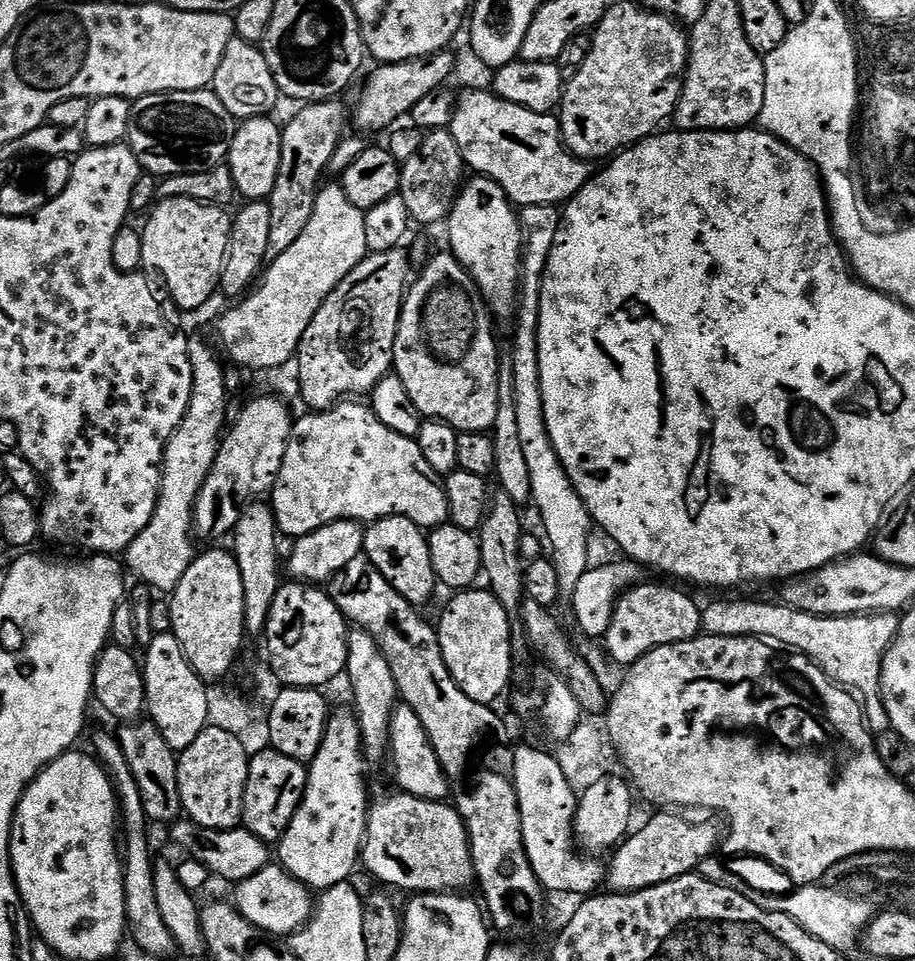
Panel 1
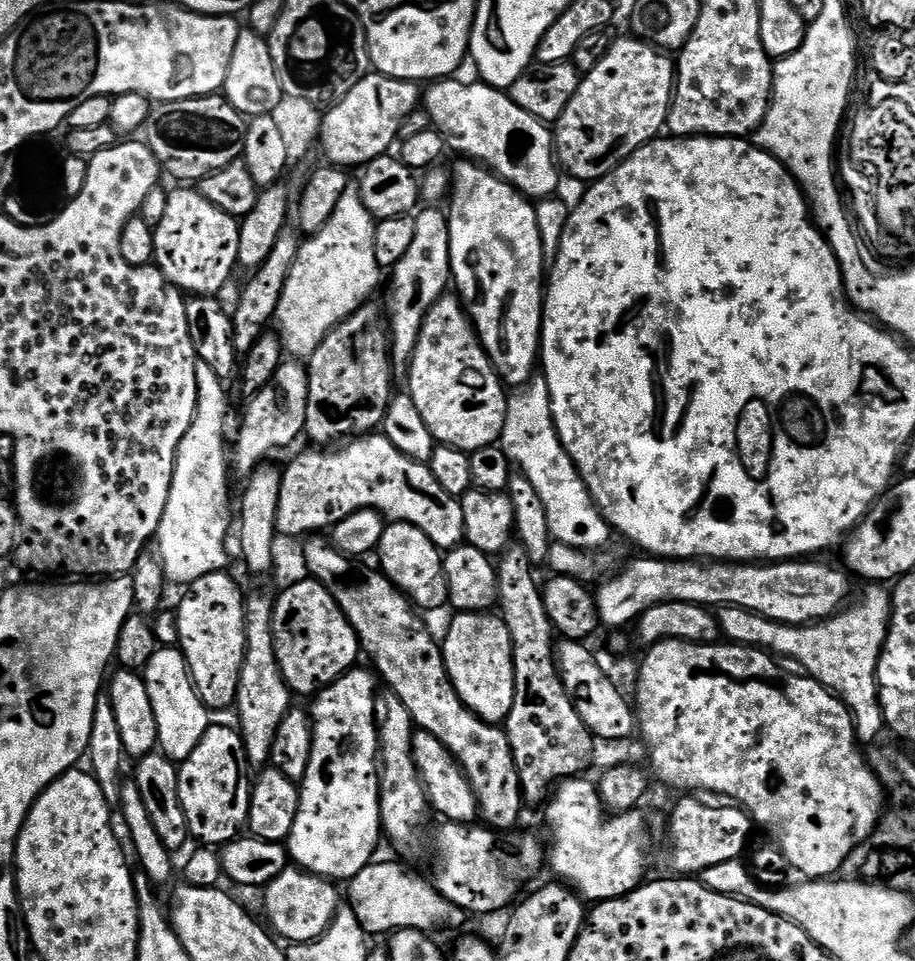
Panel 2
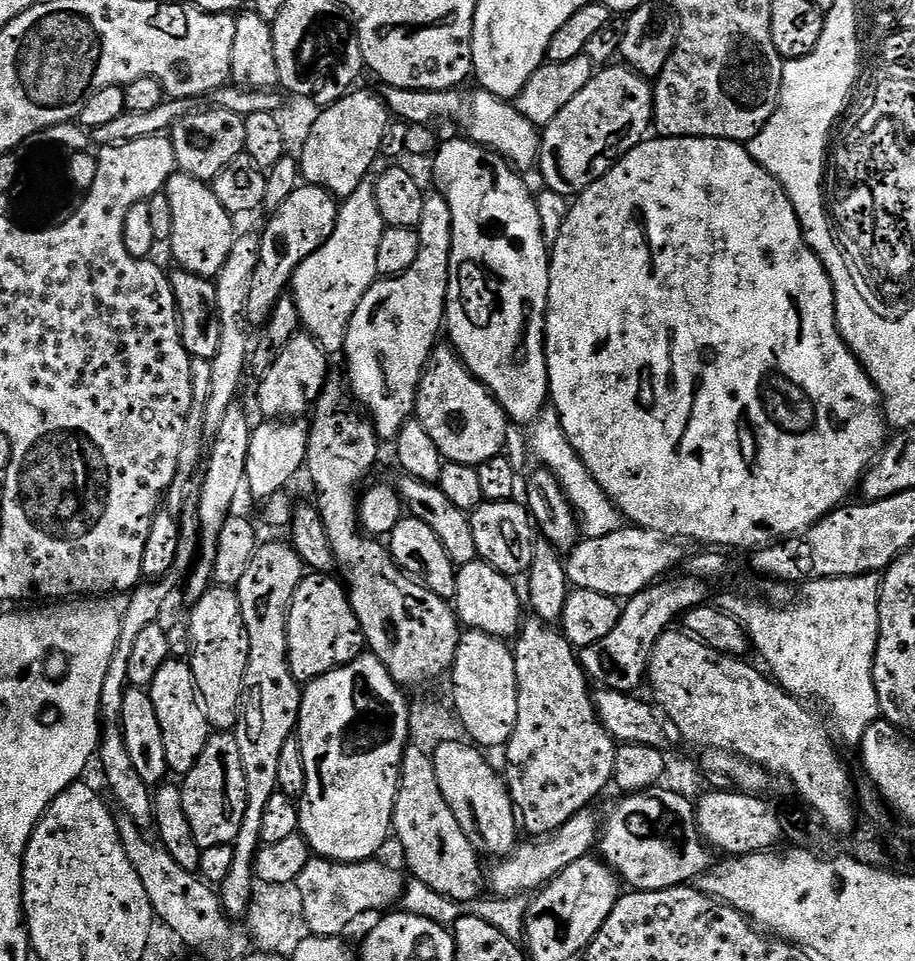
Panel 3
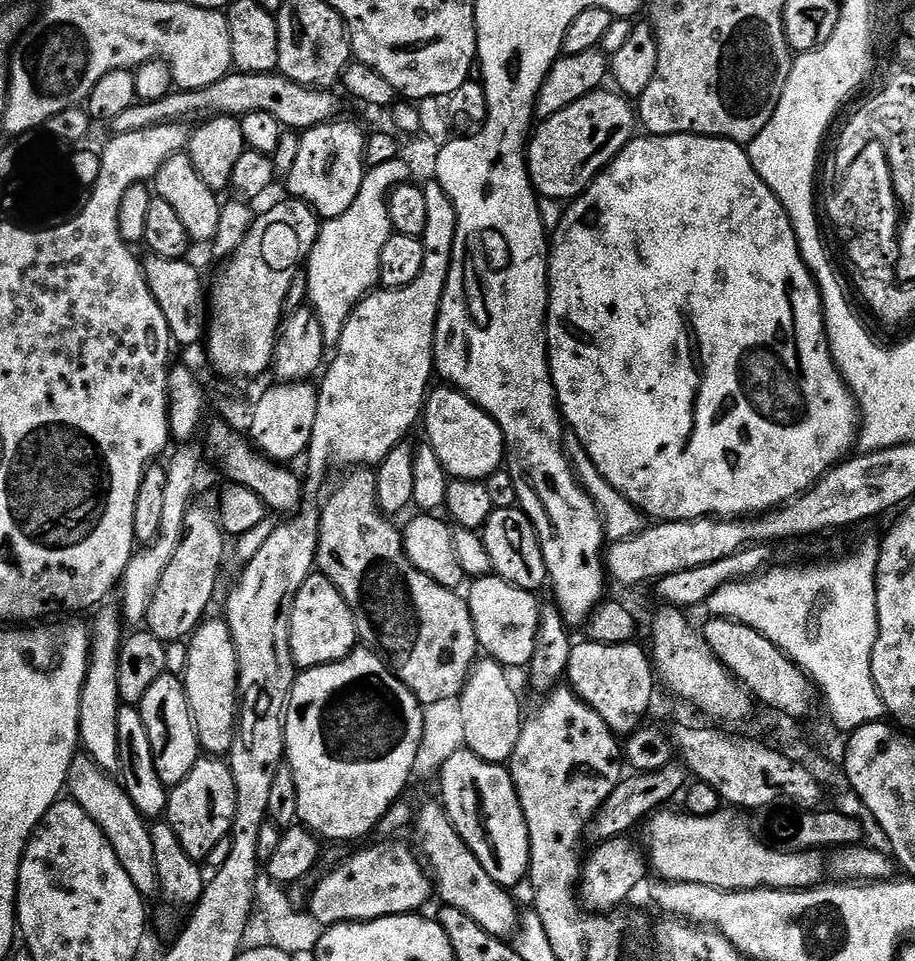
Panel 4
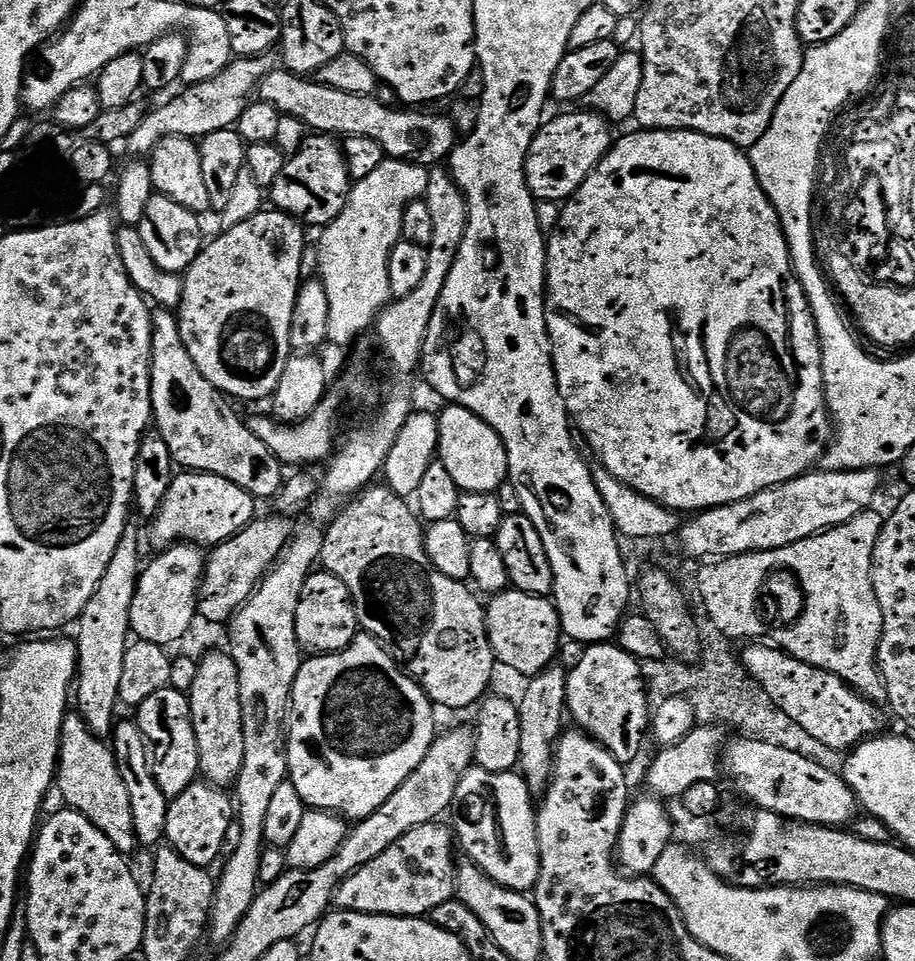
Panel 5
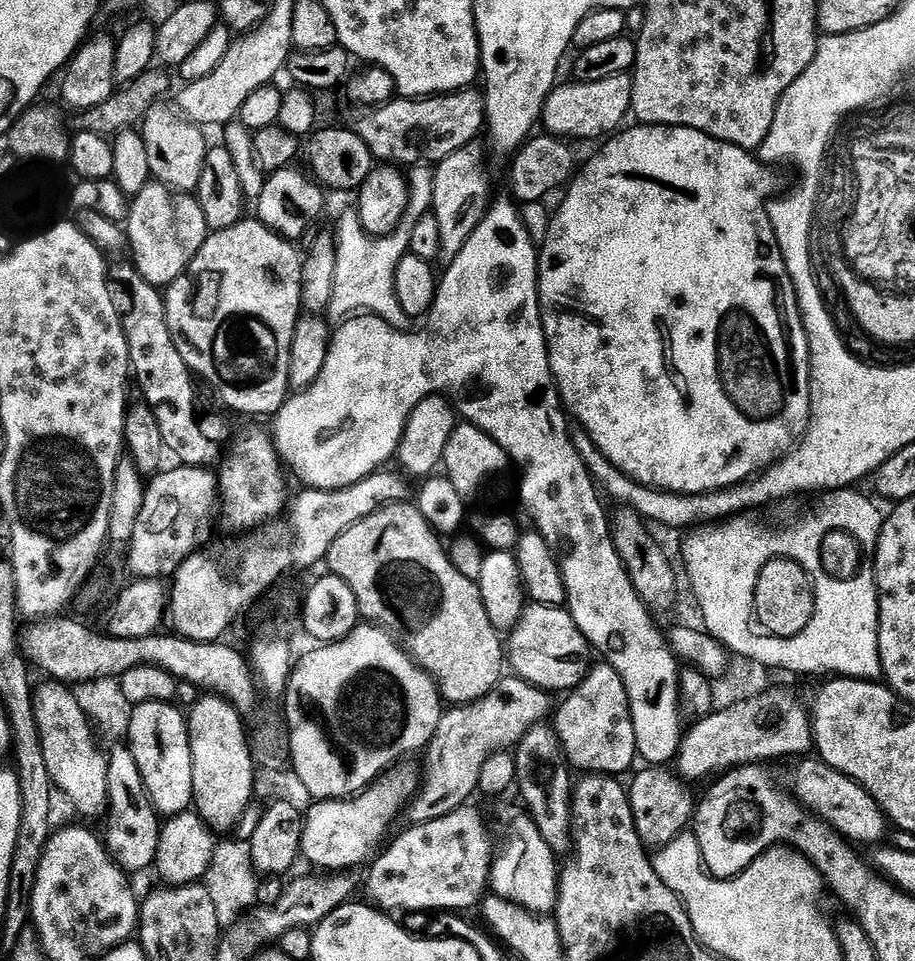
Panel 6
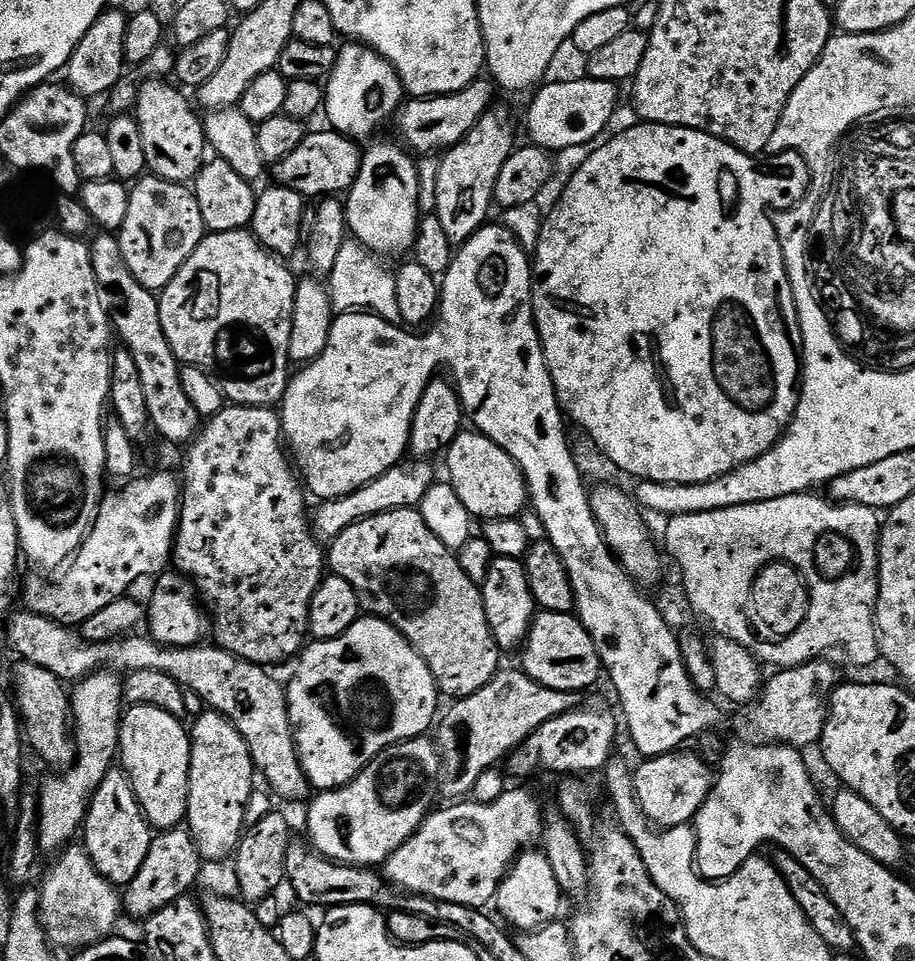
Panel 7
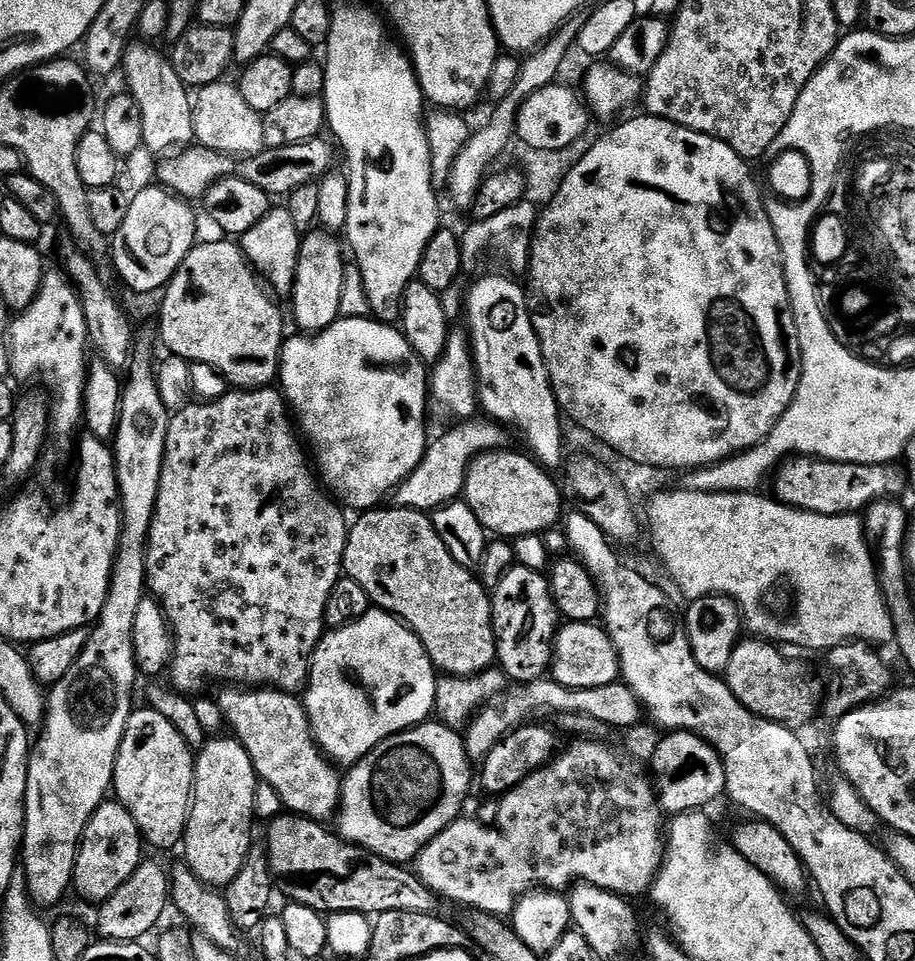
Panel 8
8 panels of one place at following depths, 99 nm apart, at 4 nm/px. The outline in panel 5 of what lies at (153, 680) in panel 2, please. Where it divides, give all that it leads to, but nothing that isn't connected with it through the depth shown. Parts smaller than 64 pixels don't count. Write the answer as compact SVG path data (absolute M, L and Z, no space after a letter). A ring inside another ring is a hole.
M169 686L158 690L158 694L150 694L150 698L146 698L146 702L142 702L140 707L135 709L134 723L144 739L154 782L164 796L175 798L190 785L197 783L200 759L192 725L192 705L185 693Z

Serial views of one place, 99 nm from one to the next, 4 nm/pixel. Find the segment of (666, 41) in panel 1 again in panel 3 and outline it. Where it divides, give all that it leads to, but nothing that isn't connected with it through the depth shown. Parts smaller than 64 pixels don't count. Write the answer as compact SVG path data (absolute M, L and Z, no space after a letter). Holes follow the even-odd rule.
M627 66L620 68L604 68L597 71L586 82L586 87L562 109L562 114L554 118L554 122L543 125L540 137L540 158L538 161L538 173L544 179L543 187L550 192L557 192L569 198L575 198L602 174L616 165L627 152L634 146L638 146L641 140L649 135L653 127L652 118L652 90L653 85L649 77L642 76Z

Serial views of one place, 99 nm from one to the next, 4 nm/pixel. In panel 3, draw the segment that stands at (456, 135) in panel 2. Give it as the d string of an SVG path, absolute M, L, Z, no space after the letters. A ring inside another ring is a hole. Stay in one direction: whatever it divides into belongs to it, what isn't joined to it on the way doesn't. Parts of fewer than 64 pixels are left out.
M385 87L382 99L388 105L388 111L397 121L409 126L432 126L435 120L453 120L460 124L460 128L467 139L473 140L475 144L481 144L483 148L490 148L493 152L504 157L513 168L525 170L535 169L540 158L540 137L537 125L531 124L524 115L518 111L515 103L498 98L494 94L483 90L476 92L464 92L465 90L449 90L439 92L438 90L406 90L405 88Z

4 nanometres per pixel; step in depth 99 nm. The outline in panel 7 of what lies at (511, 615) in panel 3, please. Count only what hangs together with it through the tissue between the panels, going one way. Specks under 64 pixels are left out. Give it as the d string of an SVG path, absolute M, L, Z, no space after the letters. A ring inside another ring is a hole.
M541 611L532 621L532 628L528 631L528 639L522 645L524 652L524 664L522 671L530 678L534 678L542 686L550 690L562 690L563 692L587 693L587 688L592 688L602 680L602 665L600 652L596 649L596 643L590 638L590 634L572 612L546 612Z

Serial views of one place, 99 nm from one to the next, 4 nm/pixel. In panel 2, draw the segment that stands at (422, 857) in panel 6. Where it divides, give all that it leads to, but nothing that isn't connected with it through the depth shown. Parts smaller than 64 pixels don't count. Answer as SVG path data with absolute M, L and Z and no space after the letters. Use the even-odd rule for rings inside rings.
M290 866L263 889L263 915L268 915L271 929L289 945L309 944L332 925L336 911L342 907L342 892L335 883L302 868Z

